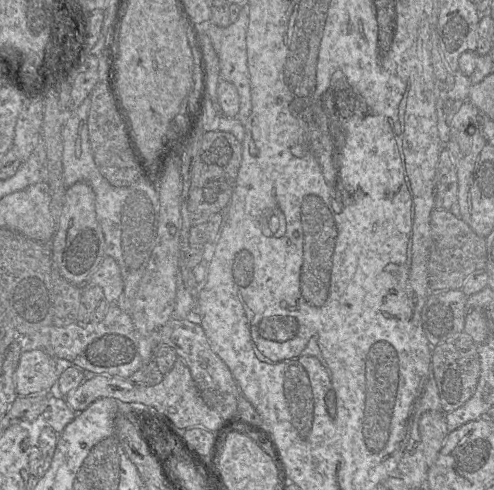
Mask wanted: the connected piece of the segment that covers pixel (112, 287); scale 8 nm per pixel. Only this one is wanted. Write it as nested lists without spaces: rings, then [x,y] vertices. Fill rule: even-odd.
[[[106,256],[90,276],[88,284],[101,287],[104,300],[110,305],[117,305],[124,288],[117,262],[112,257]]]

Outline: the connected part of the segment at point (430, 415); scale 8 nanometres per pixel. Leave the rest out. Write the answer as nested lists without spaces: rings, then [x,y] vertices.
[[[442,410],[425,412],[419,422],[419,432],[423,444],[424,456],[430,468],[441,450],[449,433],[446,423],[446,413]]]

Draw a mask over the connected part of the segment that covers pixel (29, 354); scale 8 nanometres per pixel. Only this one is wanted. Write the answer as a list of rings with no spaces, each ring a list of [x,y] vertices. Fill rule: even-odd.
[[[42,350],[23,351],[14,374],[16,394],[34,396],[54,393],[57,377],[69,366],[71,363],[54,359]]]

